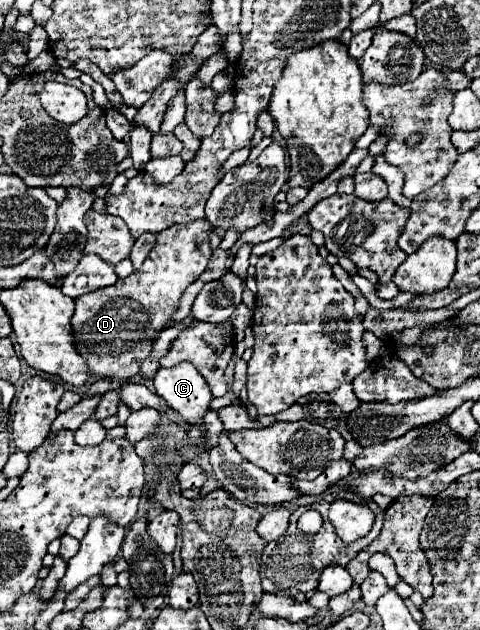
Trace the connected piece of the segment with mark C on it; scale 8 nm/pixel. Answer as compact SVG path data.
M184 361L172 369L158 369L154 387L156 393L190 425L200 425L204 429L202 417L208 411L212 393L192 363Z

